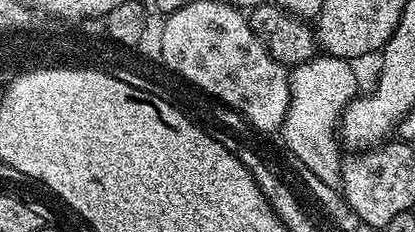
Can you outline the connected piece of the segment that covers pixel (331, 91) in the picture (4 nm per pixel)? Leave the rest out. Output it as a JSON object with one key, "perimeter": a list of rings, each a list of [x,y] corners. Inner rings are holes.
{"perimeter":[[[317,55],[290,72],[290,102],[285,112],[281,136],[288,149],[301,161],[300,166],[313,172],[316,180],[331,191],[341,189],[341,141],[337,130],[345,107],[358,94],[357,75],[350,60]]]}

